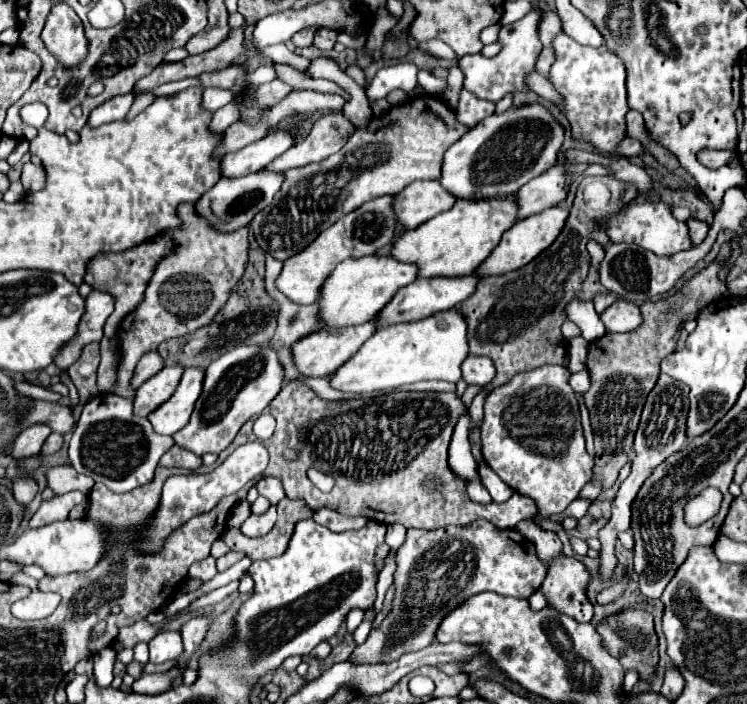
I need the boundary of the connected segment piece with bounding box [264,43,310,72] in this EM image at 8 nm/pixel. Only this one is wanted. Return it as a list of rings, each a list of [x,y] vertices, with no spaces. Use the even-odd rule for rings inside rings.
[[[283,43],[264,48],[264,55],[270,56],[274,62],[288,64],[288,66],[300,70],[300,72],[310,66],[310,60],[308,60],[308,58],[304,58],[304,56],[300,56],[300,54],[296,54],[296,52],[290,52],[290,50],[286,48],[286,44]]]

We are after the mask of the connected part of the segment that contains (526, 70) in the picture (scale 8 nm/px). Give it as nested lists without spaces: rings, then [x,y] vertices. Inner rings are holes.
[[[538,10],[528,12],[522,20],[502,26],[498,34],[498,42],[502,44],[502,50],[494,58],[482,58],[480,53],[462,56],[458,60],[460,70],[464,72],[464,88],[478,96],[480,100],[498,102],[506,94],[518,94],[518,92],[530,92],[526,84],[526,76],[536,70],[536,60],[542,50],[542,42],[538,36],[542,14]]]

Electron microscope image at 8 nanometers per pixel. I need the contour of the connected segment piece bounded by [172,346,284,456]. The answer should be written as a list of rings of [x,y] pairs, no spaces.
[[[236,346],[228,350],[206,368],[202,394],[196,400],[190,422],[172,436],[176,446],[198,456],[206,452],[220,454],[234,440],[242,424],[248,418],[258,416],[280,392],[282,376],[284,372],[278,364],[278,356],[268,346]]]

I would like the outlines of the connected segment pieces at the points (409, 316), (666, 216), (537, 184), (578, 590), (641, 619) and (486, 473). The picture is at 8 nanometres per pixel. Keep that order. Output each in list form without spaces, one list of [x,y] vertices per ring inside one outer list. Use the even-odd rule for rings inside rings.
[[[462,276],[460,280],[414,280],[412,284],[400,288],[394,298],[380,310],[380,314],[374,316],[378,328],[380,326],[390,326],[390,324],[404,324],[404,322],[416,322],[426,316],[434,316],[438,312],[446,312],[456,308],[460,302],[464,302],[476,288],[478,278],[472,276]]]
[[[660,200],[634,204],[626,210],[620,210],[620,214],[610,216],[608,236],[612,242],[634,242],[656,254],[674,254],[674,252],[682,252],[682,250],[690,248],[690,236],[688,236],[686,224],[678,222],[672,216],[670,208]]]
[[[556,164],[548,172],[524,184],[516,198],[518,220],[528,218],[532,214],[540,214],[560,204],[568,194],[568,184],[570,184],[570,174],[566,172],[564,164]]]
[[[528,520],[519,522],[516,529],[530,542],[534,542],[536,554],[540,556],[540,560],[544,560],[548,568],[546,580],[540,588],[548,596],[548,604],[552,604],[554,608],[560,608],[560,612],[568,612],[570,616],[576,616],[576,620],[580,622],[590,622],[590,618],[594,616],[594,604],[586,596],[586,586],[592,580],[592,574],[588,572],[586,564],[564,554],[563,544],[555,532],[543,530]]]
[[[634,606],[634,608],[622,608],[618,612],[612,612],[608,618],[604,618],[598,626],[596,632],[602,638],[602,646],[608,650],[608,654],[612,654],[622,668],[628,670],[636,670],[640,680],[644,682],[652,682],[656,678],[656,666],[658,666],[658,636],[654,632],[654,624],[652,624],[652,614],[648,610],[644,610],[642,606]]]
[[[480,464],[480,480],[486,486],[486,490],[490,492],[494,502],[506,502],[508,496],[512,496],[512,490],[508,488],[508,484],[504,484],[500,480],[500,476],[496,472],[492,472],[492,468],[488,468],[488,464]]]

